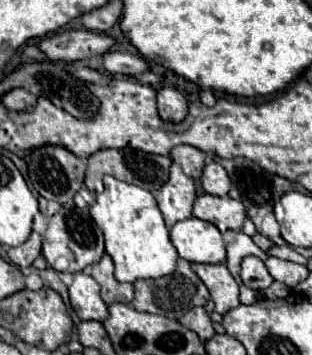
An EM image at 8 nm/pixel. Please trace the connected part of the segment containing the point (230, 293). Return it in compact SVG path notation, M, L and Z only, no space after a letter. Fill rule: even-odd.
M192 264L192 270L210 290L210 296L216 304L216 312L226 314L236 308L238 302L238 284L228 272L226 264Z

